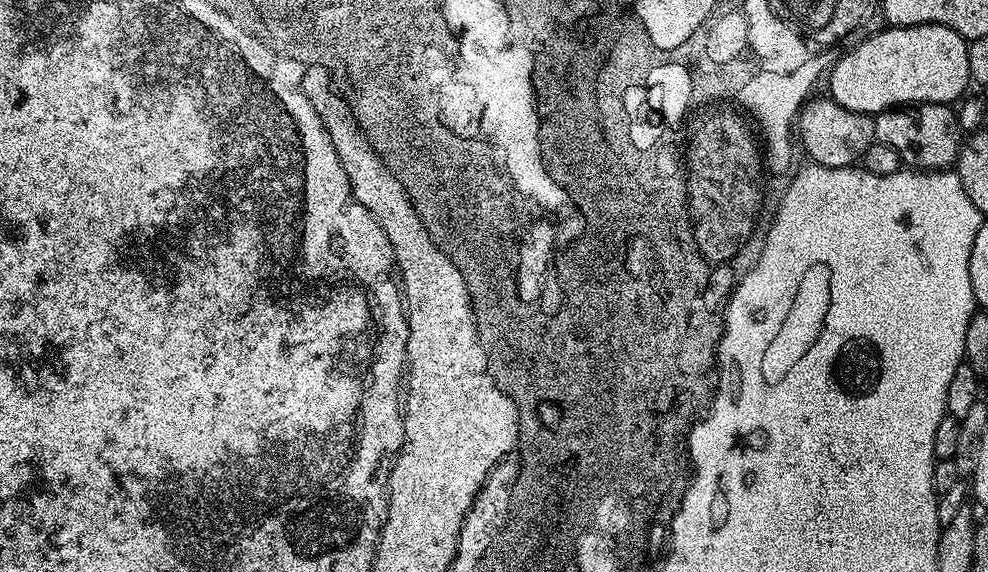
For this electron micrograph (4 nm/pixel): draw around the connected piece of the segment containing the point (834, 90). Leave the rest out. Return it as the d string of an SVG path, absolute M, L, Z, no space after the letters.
M911 24L909 28L888 26L885 32L869 35L854 50L848 50L833 65L830 78L831 99L851 111L875 116L897 106L922 104L951 105L968 88L972 71L968 57L969 41L944 24Z

